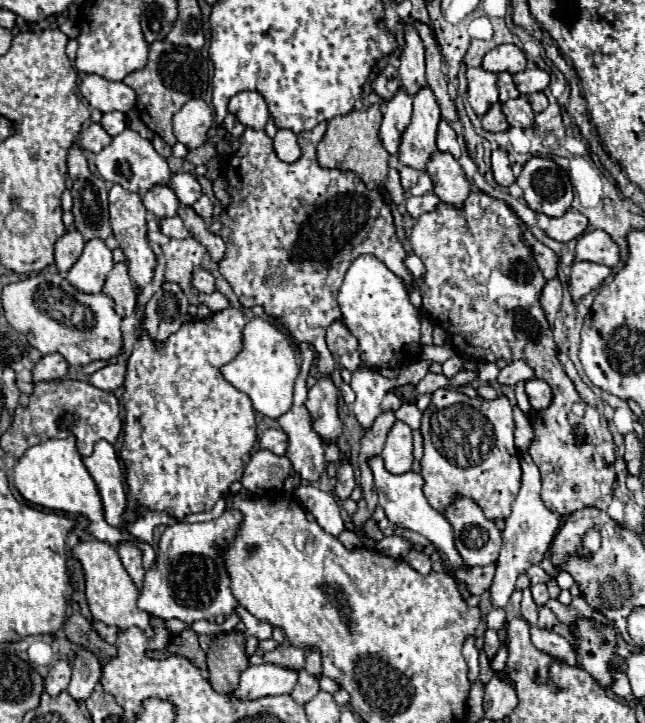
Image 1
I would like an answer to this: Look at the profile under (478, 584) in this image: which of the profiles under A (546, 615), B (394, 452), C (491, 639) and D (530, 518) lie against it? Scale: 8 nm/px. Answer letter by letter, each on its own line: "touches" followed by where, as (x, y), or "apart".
A: apart
B: apart
C: apart
D: touches (493, 576)

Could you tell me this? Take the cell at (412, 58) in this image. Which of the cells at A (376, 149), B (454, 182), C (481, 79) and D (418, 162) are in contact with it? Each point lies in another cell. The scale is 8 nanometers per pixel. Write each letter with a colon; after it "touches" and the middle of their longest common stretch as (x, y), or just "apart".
A: apart
B: apart
C: apart
D: touches (419, 91)

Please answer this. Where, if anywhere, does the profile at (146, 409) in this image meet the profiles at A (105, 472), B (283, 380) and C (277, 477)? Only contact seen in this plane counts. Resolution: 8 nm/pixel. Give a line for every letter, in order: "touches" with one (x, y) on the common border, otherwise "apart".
A: touches (123, 469)
B: touches (229, 381)
C: touches (247, 464)

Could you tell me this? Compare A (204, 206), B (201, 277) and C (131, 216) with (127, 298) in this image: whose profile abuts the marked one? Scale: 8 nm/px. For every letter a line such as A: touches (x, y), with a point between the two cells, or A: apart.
A: apart
B: apart
C: touches (129, 275)

